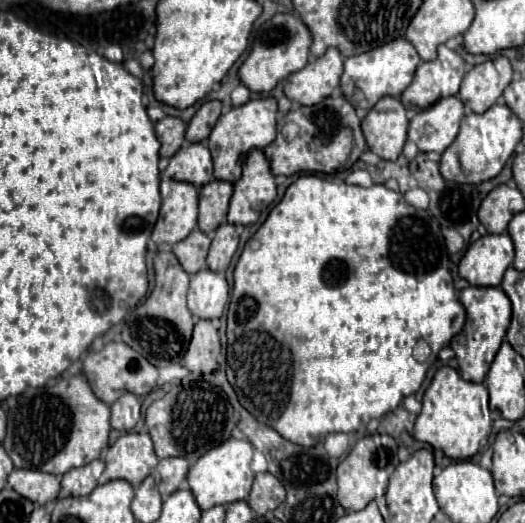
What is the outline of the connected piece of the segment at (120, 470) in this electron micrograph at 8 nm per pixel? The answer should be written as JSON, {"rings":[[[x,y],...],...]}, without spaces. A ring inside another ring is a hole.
{"rings":[[[127,432],[113,446],[109,446],[105,456],[105,472],[99,478],[99,484],[109,480],[127,480],[135,488],[153,472],[159,458],[153,452],[151,436]]]}

